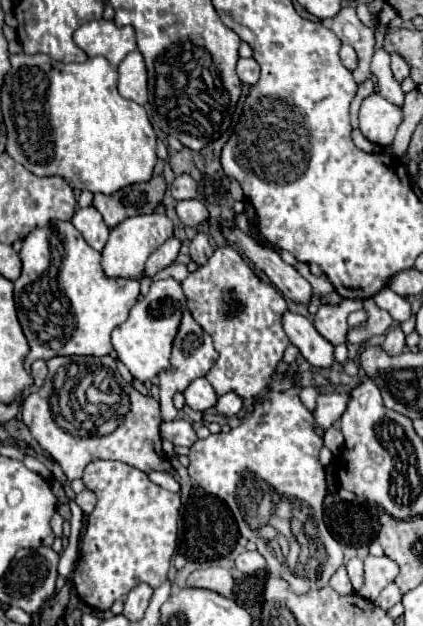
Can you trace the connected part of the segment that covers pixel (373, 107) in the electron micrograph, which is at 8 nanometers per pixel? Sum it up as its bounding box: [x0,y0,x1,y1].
[360,92,402,146]

